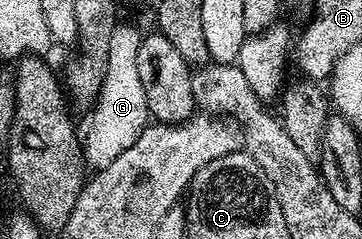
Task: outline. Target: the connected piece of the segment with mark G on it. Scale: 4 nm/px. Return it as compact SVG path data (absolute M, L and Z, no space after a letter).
M123 22L116 24L110 33L109 55L102 87L99 88L92 108L87 131L84 131L81 139L84 164L90 170L101 170L110 165L115 157L119 157L137 141L137 137L149 123L150 113L145 89L137 68L137 51L140 49L142 38L142 32L139 33L135 26Z

